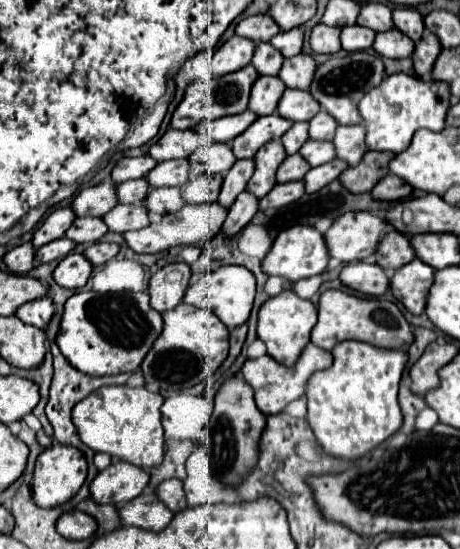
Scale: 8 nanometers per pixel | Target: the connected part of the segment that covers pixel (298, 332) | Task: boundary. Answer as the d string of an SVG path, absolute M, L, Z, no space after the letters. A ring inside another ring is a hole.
M283 290L279 296L269 298L259 308L257 338L265 342L267 354L271 358L275 358L279 364L293 366L299 360L303 348L309 344L309 334L315 322L317 322L317 308L309 300L299 298L293 290Z

